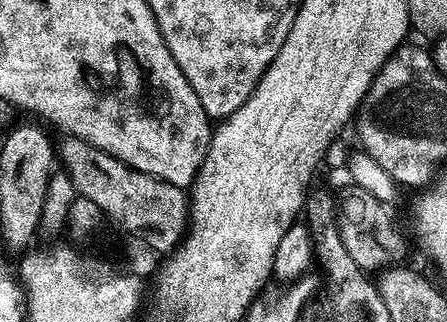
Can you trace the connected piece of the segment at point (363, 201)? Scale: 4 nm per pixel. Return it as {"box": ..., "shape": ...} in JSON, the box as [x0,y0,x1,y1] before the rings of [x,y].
{"box":[338,188,406,274],"shape":[[[354,188],[346,197],[341,197],[338,209],[338,229],[344,242],[344,250],[348,250],[352,262],[362,273],[375,274],[403,263],[402,255],[406,252],[406,240],[398,233],[388,206],[378,198],[372,198],[363,188]]]}

